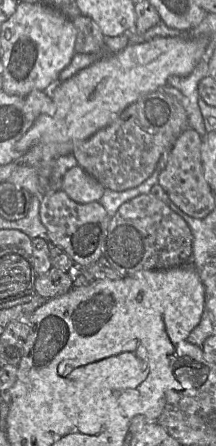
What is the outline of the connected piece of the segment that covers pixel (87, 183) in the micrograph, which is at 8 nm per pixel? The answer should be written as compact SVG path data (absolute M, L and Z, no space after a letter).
M78 165L67 170L62 177L62 191L80 204L98 202L104 190L104 186L98 180Z

